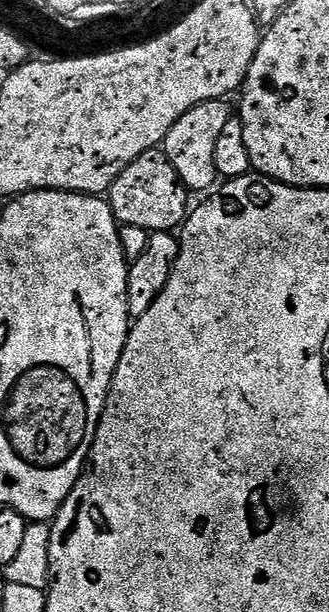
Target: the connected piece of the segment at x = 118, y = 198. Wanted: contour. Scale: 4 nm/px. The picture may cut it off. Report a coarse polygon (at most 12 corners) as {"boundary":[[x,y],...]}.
{"boundary":[[161,149],[116,177],[122,227],[181,228],[191,196]]}

